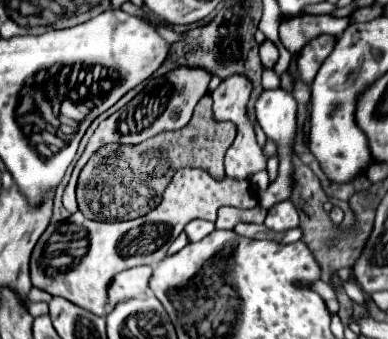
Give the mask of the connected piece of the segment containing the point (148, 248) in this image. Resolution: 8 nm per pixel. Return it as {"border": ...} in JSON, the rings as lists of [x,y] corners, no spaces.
{"border":[[[178,169],[164,191],[164,199],[148,215],[132,221],[100,223],[86,219],[80,211],[70,215],[68,221],[50,223],[40,241],[36,243],[30,259],[30,275],[34,287],[48,291],[54,297],[64,297],[74,305],[94,313],[106,315],[108,285],[110,279],[136,265],[160,263],[170,243],[184,231],[184,225],[192,219],[216,221],[220,207],[252,209],[258,205],[256,189],[248,179],[212,179],[202,169]]]}

